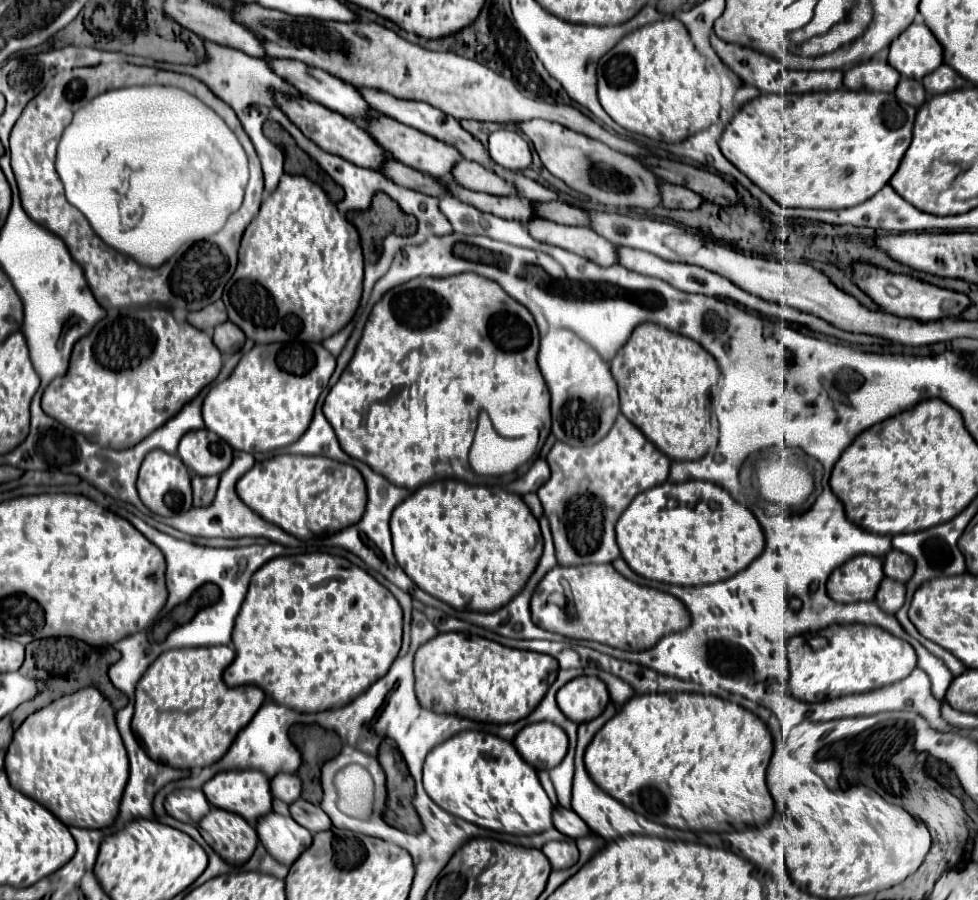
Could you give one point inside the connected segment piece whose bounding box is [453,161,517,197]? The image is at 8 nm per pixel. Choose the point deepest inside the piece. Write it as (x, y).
(471, 175)

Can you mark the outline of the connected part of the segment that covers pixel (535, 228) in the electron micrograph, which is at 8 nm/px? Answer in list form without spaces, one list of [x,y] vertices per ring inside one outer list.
[[[539,217],[527,221],[525,227],[535,239],[549,243],[549,245],[557,245],[561,249],[567,249],[575,255],[581,255],[581,257],[601,265],[601,267],[611,267],[611,265],[619,263],[617,245],[603,239],[593,229],[567,227],[567,225],[551,223],[551,221],[545,221]]]

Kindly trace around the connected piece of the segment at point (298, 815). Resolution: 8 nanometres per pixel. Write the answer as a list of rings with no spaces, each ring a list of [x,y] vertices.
[[[297,799],[295,803],[289,805],[289,811],[291,811],[291,817],[303,825],[305,829],[309,829],[311,833],[319,833],[319,831],[327,831],[333,827],[329,815],[319,807],[319,805],[313,805],[305,799]]]

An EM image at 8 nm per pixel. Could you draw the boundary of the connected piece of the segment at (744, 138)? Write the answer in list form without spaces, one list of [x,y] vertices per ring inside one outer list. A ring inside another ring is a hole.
[[[845,87],[783,97],[761,93],[735,113],[719,139],[719,147],[739,171],[783,207],[845,209],[867,201],[889,183],[911,143],[915,113],[915,107],[901,105],[893,93],[847,91]]]

